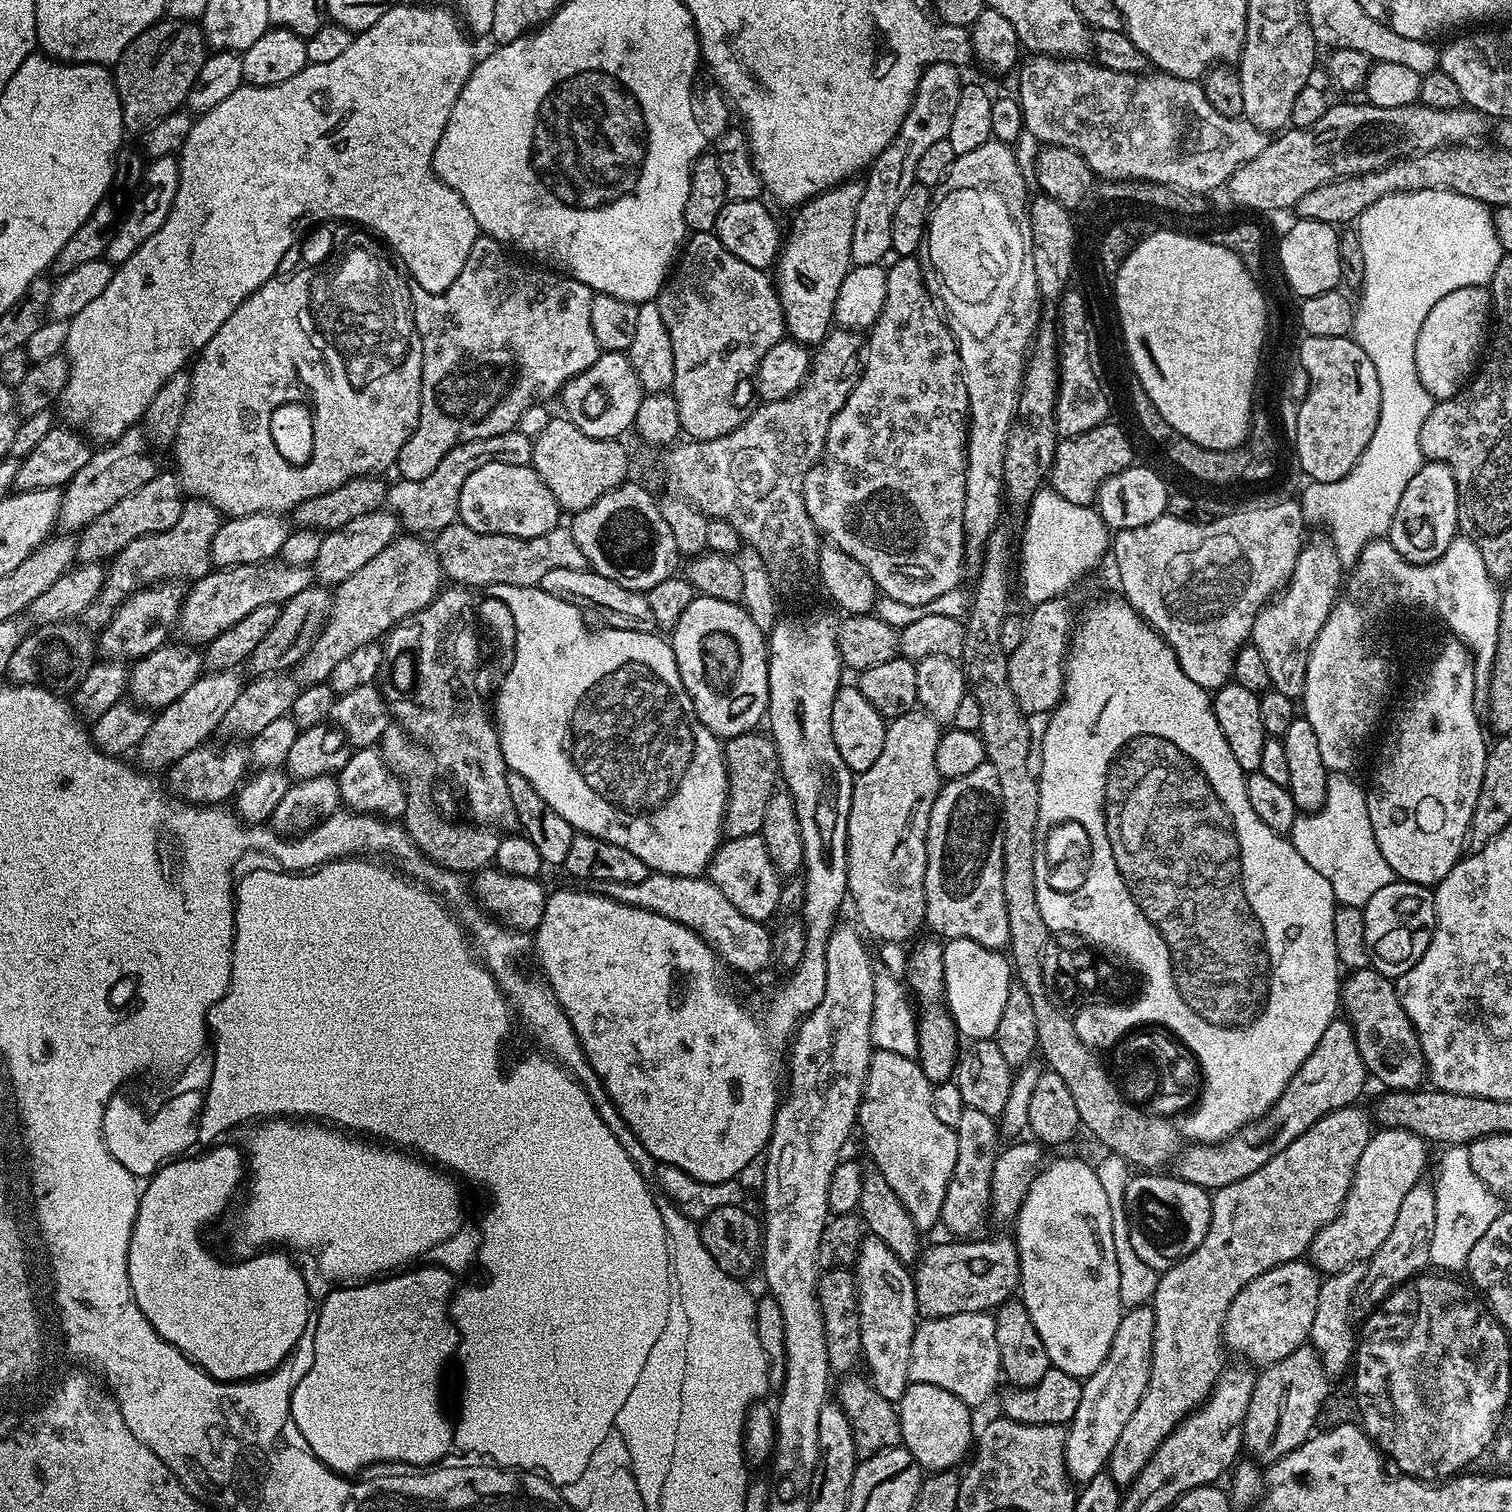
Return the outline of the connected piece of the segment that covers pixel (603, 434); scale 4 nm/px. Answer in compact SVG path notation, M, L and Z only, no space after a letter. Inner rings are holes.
M601 351L594 366L582 370L582 374L564 384L558 393L558 401L564 407L563 415L578 426L582 434L590 434L590 438L615 440L635 425L638 406L644 395L646 393L638 382L638 374L634 374L634 366L630 366L627 355Z

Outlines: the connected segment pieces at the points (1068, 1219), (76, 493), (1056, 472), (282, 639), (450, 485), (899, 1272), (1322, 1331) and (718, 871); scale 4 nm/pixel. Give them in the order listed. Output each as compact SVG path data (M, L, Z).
M1056 1160L1052 1165L1050 1164L1041 1167L1040 1173L1034 1178L1014 1221L1016 1227L1014 1239L1020 1259L1018 1296L1023 1300L1030 1314L1030 1322L1034 1322L1034 1330L1038 1330L1038 1338L1042 1338L1042 1346L1046 1346L1049 1365L1071 1376L1086 1378L1094 1374L1094 1370L1098 1370L1102 1362L1106 1362L1106 1354L1110 1354L1110 1342L1114 1342L1114 1334L1118 1334L1118 1322L1122 1315L1118 1286L1118 1258L1114 1258L1114 1230L1110 1230L1110 1202L1106 1198L1106 1190L1102 1190L1102 1182L1098 1182L1098 1174L1091 1163L1088 1165L1084 1160Z
M137 426L127 428L116 440L97 447L90 462L86 462L86 466L82 466L82 470L78 470L78 474L74 474L74 478L70 478L70 482L62 489L59 531L64 534L79 533L90 522L94 522L98 514L106 514L110 506L122 502L126 494L134 494L134 490L146 486L146 482L150 482L150 478L154 478L158 471L148 444L150 445L149 433Z
M1105 422L1094 426L1094 430L1086 430L1086 434L1065 436L1057 443L1054 462L1048 470L1047 479L1053 492L1062 494L1066 502L1074 502L1074 506L1089 506L1100 493L1100 487L1114 474L1133 467L1134 444L1128 436L1113 422Z
M311 586L302 590L302 594L294 594L294 598L280 605L280 613L274 627L267 632L266 638L262 638L262 642L258 642L254 654L246 661L247 667L252 667L253 673L256 674L284 674L295 669L324 627L328 609L331 607L332 597L327 587Z
M518 430L506 434L494 434L494 438L478 438L474 442L466 442L454 446L434 466L431 474L421 480L397 479L388 489L386 501L387 511L396 513L396 519L404 524L412 534L435 534L446 526L457 523L460 511L458 510L458 498L462 494L462 485L478 466L486 466L486 462L506 462L510 466L529 466L532 463L533 437L522 434Z
M865 1235L854 1265L856 1301L860 1311L860 1351L868 1363L867 1375L882 1398L897 1402L909 1386L910 1346L914 1342L918 1313L913 1273L877 1236Z
M1364 1262L1351 1264L1346 1266L1346 1270L1333 1272L1321 1279L1318 1290L1318 1311L1314 1314L1310 1344L1316 1349L1322 1366L1330 1378L1336 1378L1347 1368L1349 1371L1353 1367L1358 1336L1354 1328L1352 1332L1352 1320L1354 1321L1352 1299L1358 1290L1358 1282L1362 1282L1367 1269L1368 1265Z
M760 835L725 839L710 858L706 879L718 886L718 890L722 890L722 894L726 894L726 899L737 910L742 910L746 918L768 922L771 921L772 915L777 915L782 877L777 872L770 854L766 854L766 842L762 842Z

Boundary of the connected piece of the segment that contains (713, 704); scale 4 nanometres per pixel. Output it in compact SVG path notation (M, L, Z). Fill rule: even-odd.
M696 594L678 622L670 629L670 643L682 678L686 694L694 702L696 717L714 735L727 738L746 734L765 719L768 711L768 642L766 633L754 626L754 618L745 610L743 603L726 602L722 598L710 598Z

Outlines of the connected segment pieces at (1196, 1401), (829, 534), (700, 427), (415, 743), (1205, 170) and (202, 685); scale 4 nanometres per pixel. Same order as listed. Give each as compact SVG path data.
M1360 1106L1338 1108L1314 1122L1302 1135L1294 1138L1286 1150L1270 1158L1266 1166L1254 1170L1254 1174L1242 1178L1242 1182L1215 1189L1206 1238L1202 1238L1202 1242L1186 1258L1162 1273L1156 1293L1152 1295L1150 1304L1156 1336L1152 1340L1150 1382L1146 1386L1146 1394L1142 1394L1142 1402L1138 1402L1138 1410L1130 1414L1130 1422L1126 1422L1122 1429L1106 1465L1108 1475L1114 1478L1116 1484L1131 1484L1146 1462L1150 1462L1161 1442L1188 1417L1189 1412L1207 1400L1226 1364L1224 1323L1230 1302L1234 1302L1234 1298L1238 1298L1238 1290L1258 1278L1258 1274L1266 1274L1266 1270L1274 1266L1301 1259L1317 1234L1334 1222L1346 1194L1352 1188L1358 1158L1362 1158L1362 1150L1366 1150L1366 1142L1373 1131L1373 1117L1369 1113L1367 1116Z
M901 256L893 259L892 268L887 269L885 304L878 314L876 323L871 326L866 336L866 351L862 356L860 377L850 390L842 410L834 414L830 422L830 430L826 430L824 453L806 474L804 479L804 501L806 514L814 522L817 533L827 543L838 550L846 550L850 558L862 562L874 578L877 589L883 595L894 598L894 602L906 602L910 606L919 604L927 606L941 594L961 587L966 561L964 559L964 503L966 502L966 462L968 461L968 395L960 355L956 349L956 339L952 337L945 317L938 307L937 301L928 290L926 272L916 256Z
M715 231L693 232L687 237L678 263L660 290L654 303L670 333L674 350L674 382L670 389L678 402L680 431L688 440L713 440L738 430L754 411L753 377L766 350L785 339L784 311L776 294L774 280L765 269L755 268L734 258L716 236Z
M401 727L390 732L387 754L386 748L379 749L389 768L404 781L406 810L402 826L408 831L408 837L418 846L420 853L433 860L440 868L449 868L457 874L476 874L489 867L498 854L500 836L491 827L477 826L471 822L455 824L452 821L455 819L442 815L434 799L436 769L432 766L432 756L427 748Z
M1032 54L1027 58L1029 60L1025 59L1018 68L1018 73L1020 72L1018 101L1021 106L1021 114L1024 115L1023 127L1026 129L1027 135L1030 134L1034 139L1041 140L1039 143L1044 146L1074 150L1086 161L1090 170L1097 177L1105 176L1108 180L1114 180L1113 182L1144 181L1164 184L1185 194L1211 194L1210 192L1215 188L1223 189L1227 185L1228 179L1234 174L1234 170L1238 170L1243 164L1258 158L1258 154L1262 154L1262 150L1266 150L1266 146L1270 142L1269 133L1263 132L1261 128L1255 128L1249 120L1218 114L1218 110L1214 110L1214 106L1210 106L1203 87L1197 81L1183 80L1159 70L1149 70L1140 74L1118 74L1118 70L1104 68L1101 64L1090 60L1089 63L1086 58L1061 58L1039 54Z
M239 671L208 672L201 675L177 701L161 709L153 719L146 738L138 745L140 760L148 768L167 769L180 760L187 752L201 747L213 731L219 729L226 710L238 699L242 687Z

